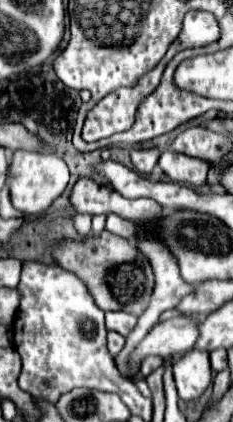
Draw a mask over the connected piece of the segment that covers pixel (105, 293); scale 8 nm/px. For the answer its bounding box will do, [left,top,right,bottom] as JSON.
[53,230,155,316]

